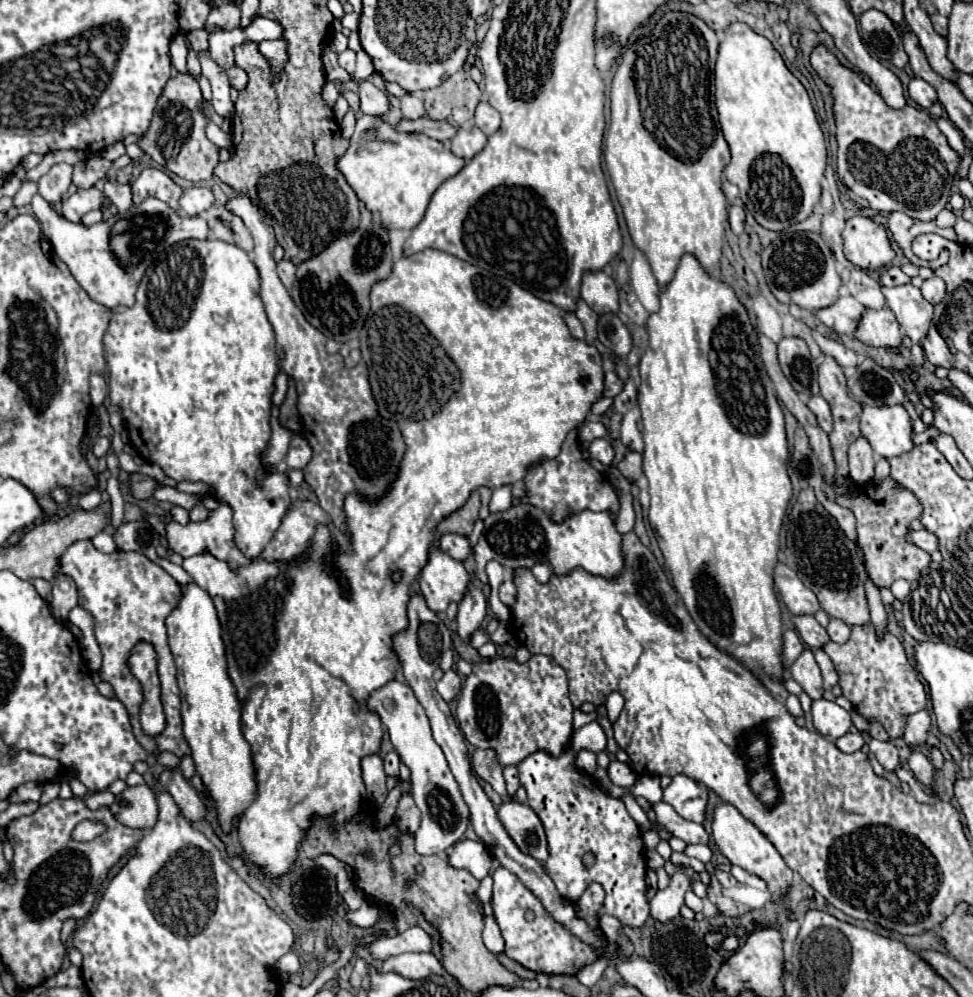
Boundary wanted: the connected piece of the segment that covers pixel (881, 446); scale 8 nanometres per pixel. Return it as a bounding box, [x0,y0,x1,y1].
[860,404,912,458]

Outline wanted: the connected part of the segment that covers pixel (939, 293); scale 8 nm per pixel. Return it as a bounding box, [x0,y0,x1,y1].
[920,276,944,306]

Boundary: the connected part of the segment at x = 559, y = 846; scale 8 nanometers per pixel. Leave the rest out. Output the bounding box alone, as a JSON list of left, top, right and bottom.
[518,748,650,928]

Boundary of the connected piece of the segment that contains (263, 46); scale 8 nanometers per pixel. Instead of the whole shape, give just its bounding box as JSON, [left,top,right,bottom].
[260,40,286,72]

